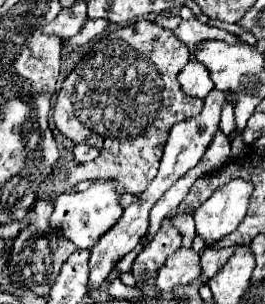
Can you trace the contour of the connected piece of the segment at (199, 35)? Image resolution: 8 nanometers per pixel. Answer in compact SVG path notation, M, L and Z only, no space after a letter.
M186 19L180 21L180 25L174 29L174 35L184 41L188 47L194 47L194 43L200 43L202 39L218 39L218 41L226 41L226 43L236 43L240 41L236 35L218 29L218 27L210 27L210 25L202 25L198 19Z

